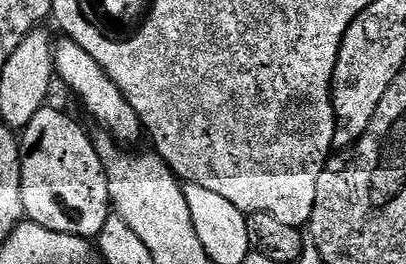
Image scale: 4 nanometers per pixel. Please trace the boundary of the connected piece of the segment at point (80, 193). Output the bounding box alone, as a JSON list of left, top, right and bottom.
[20,107,112,239]

